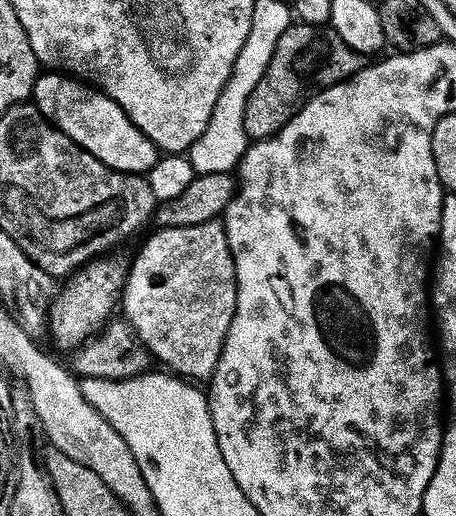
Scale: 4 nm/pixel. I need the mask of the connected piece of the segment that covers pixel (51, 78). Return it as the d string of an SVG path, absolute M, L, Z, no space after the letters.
M60 71L42 72L33 84L31 101L52 125L62 129L70 139L91 151L95 159L107 163L107 167L115 171L145 175L160 157L154 142L131 123L119 105L84 80Z

